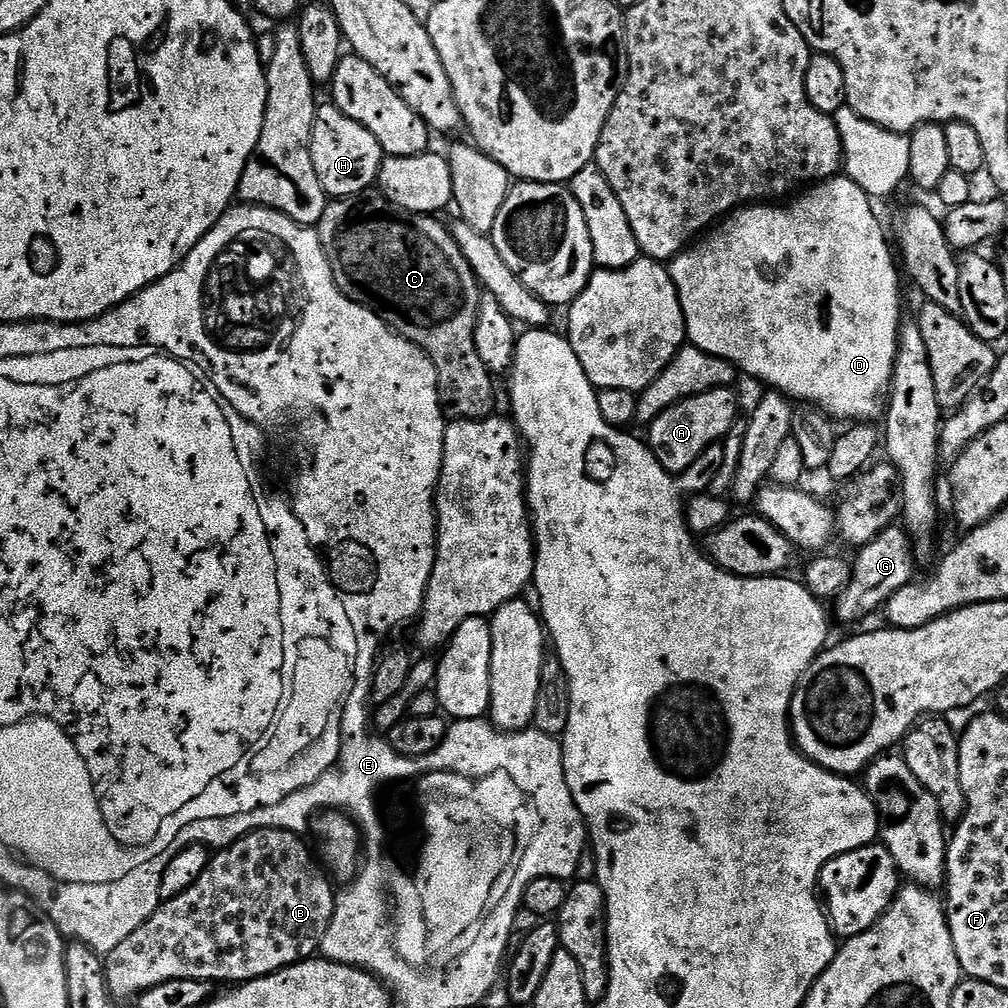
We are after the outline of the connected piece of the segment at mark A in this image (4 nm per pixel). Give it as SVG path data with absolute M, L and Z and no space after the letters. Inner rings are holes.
M711 388L697 396L688 396L685 400L679 400L674 406L670 406L658 418L654 418L652 424L647 425L646 443L654 457L655 463L673 474L684 474L691 464L707 450L711 444L723 441L733 422L738 419L736 412L736 396L732 388Z

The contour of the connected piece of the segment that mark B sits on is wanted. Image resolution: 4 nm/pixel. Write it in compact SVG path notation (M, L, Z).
M276 828L273 831L247 833L240 840L234 841L228 847L217 851L211 857L205 872L189 889L186 889L182 894L178 894L177 897L165 899L160 907L156 909L154 915L142 927L134 930L134 934L130 934L130 938L126 938L126 942L119 944L113 952L107 953L106 971L108 974L108 989L112 992L112 999L117 1002L123 1002L123 1000L131 1000L132 1002L152 987L160 986L174 979L196 979L209 982L217 982L216 980L236 980L232 982L257 980L263 976L281 972L289 964L299 964L301 960L315 957L322 938L330 926L332 915L335 914L337 893L332 892L333 881L330 879L329 873L314 859L313 849L308 849L300 839L301 837L297 833Z

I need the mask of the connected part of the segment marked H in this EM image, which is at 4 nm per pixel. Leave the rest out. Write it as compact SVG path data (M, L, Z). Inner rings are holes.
M331 102L321 103L316 109L310 154L314 158L314 170L318 170L318 182L322 182L332 198L369 191L379 181L380 168L386 159L378 138L366 126L354 122L354 118L346 118Z

